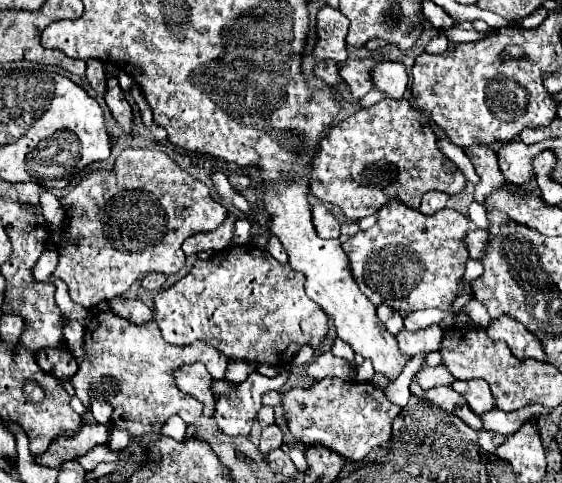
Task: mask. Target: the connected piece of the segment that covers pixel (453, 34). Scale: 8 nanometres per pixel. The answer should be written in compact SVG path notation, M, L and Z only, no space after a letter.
M453 26L449 30L445 32L447 34L447 38L449 38L449 42L459 42L459 43L465 43L465 42L472 42L472 41L478 41L481 39L485 39L489 36L489 34L493 34L495 32L495 28L489 28L487 32L481 33L477 32L476 30L464 30L460 26Z

